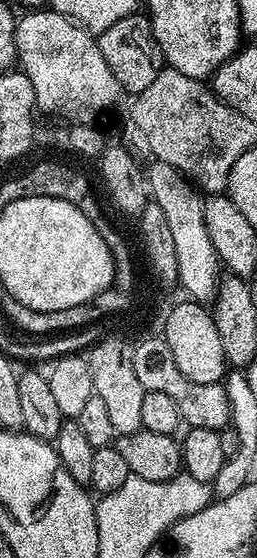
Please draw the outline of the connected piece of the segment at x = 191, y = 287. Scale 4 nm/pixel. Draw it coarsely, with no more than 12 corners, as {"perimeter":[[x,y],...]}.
{"perimeter":[[174,164],[146,166],[151,201],[166,215],[179,285],[202,304],[220,265],[203,195]]}

